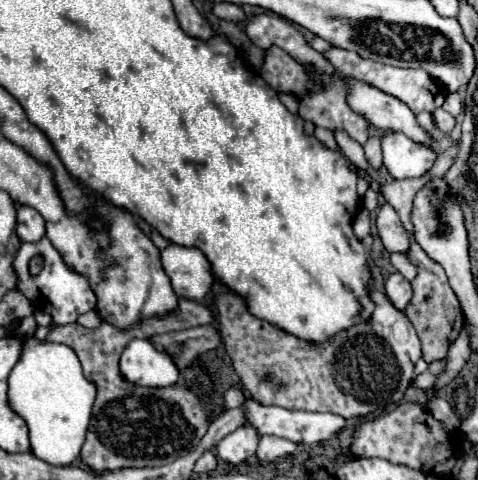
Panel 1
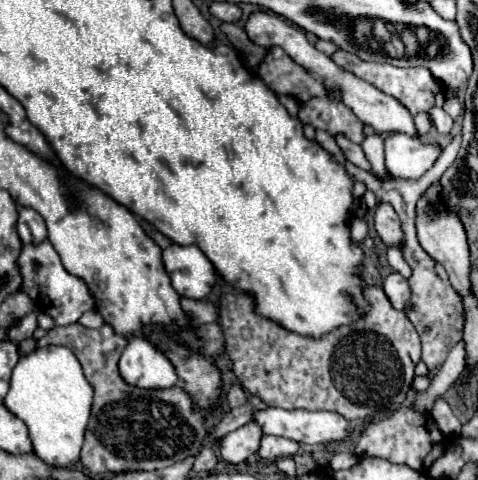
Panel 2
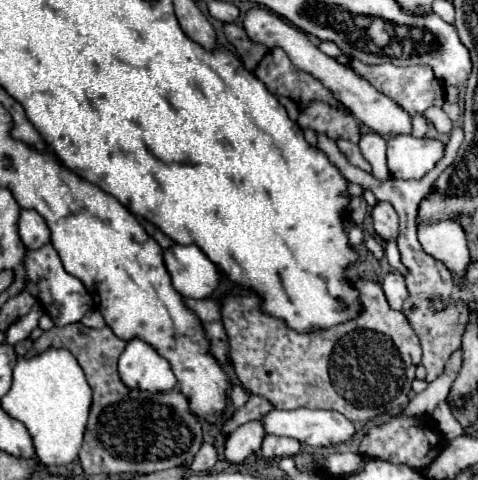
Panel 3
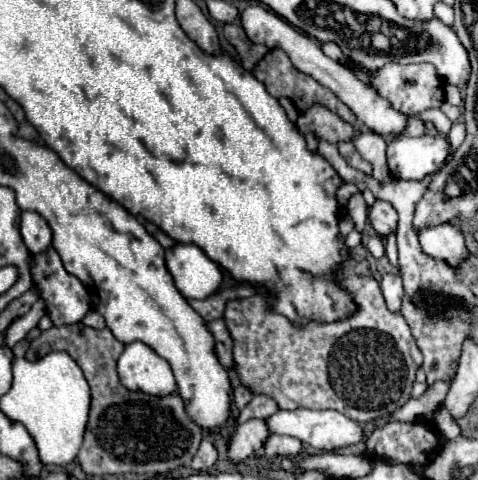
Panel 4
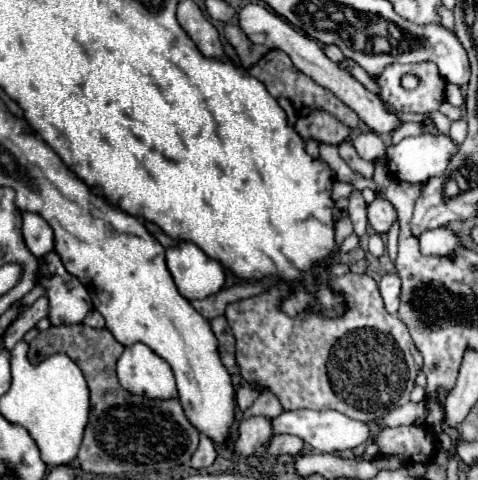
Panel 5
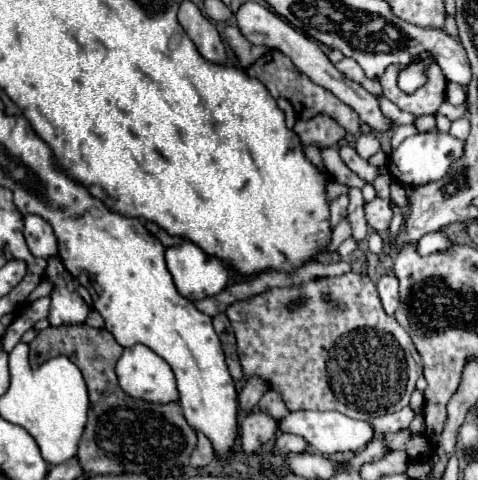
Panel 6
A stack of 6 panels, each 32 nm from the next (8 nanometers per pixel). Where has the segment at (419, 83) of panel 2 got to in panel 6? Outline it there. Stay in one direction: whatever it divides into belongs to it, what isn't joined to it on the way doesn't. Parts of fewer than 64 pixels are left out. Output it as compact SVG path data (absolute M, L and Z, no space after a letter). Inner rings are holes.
M404 65L388 66L384 76L380 78L382 95L396 104L401 110L420 116L420 114L436 114L440 104L446 100L446 76L438 66L428 68L428 84L416 90L412 96L402 92L397 86L398 72Z

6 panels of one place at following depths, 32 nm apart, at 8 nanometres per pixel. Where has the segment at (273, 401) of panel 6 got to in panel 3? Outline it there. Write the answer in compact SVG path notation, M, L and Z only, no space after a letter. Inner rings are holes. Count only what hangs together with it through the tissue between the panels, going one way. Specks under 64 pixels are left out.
M252 396L242 408L236 410L236 414L232 418L228 418L224 422L224 432L232 432L240 424L246 424L248 420L258 420L260 416L268 414L270 410L274 410L274 406L272 406L270 400L266 400L264 396Z

